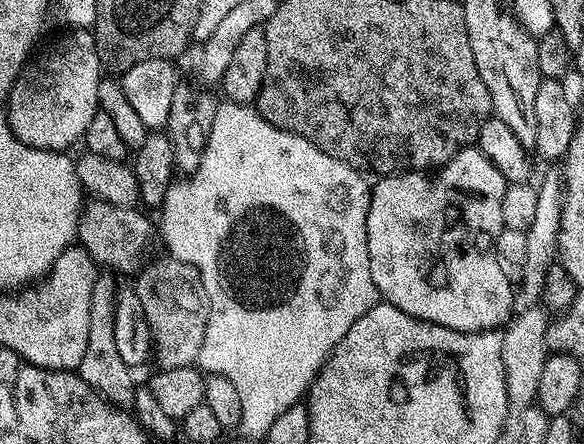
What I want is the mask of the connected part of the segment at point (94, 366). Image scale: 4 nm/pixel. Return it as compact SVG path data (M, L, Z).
M109 272L98 273L97 283L91 292L91 329L87 332L87 349L83 351L83 360L77 366L76 373L80 374L90 388L100 398L105 399L111 406L129 408L133 404L135 381L131 368L123 364L115 345L115 324L113 323L113 307L119 293L119 286L113 283L114 275Z

